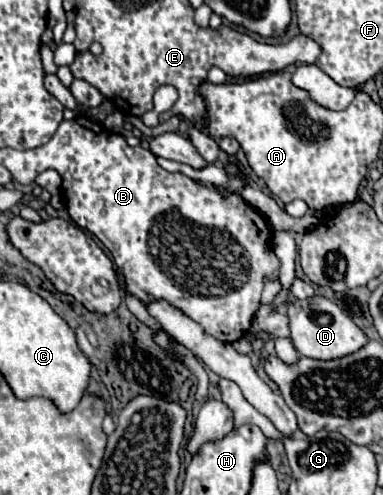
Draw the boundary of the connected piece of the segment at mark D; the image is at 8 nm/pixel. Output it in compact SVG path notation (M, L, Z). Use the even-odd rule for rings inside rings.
M313 295L311 299L293 299L287 303L287 317L291 329L291 343L297 353L311 359L339 359L355 353L367 343L365 333L339 309L333 301Z

